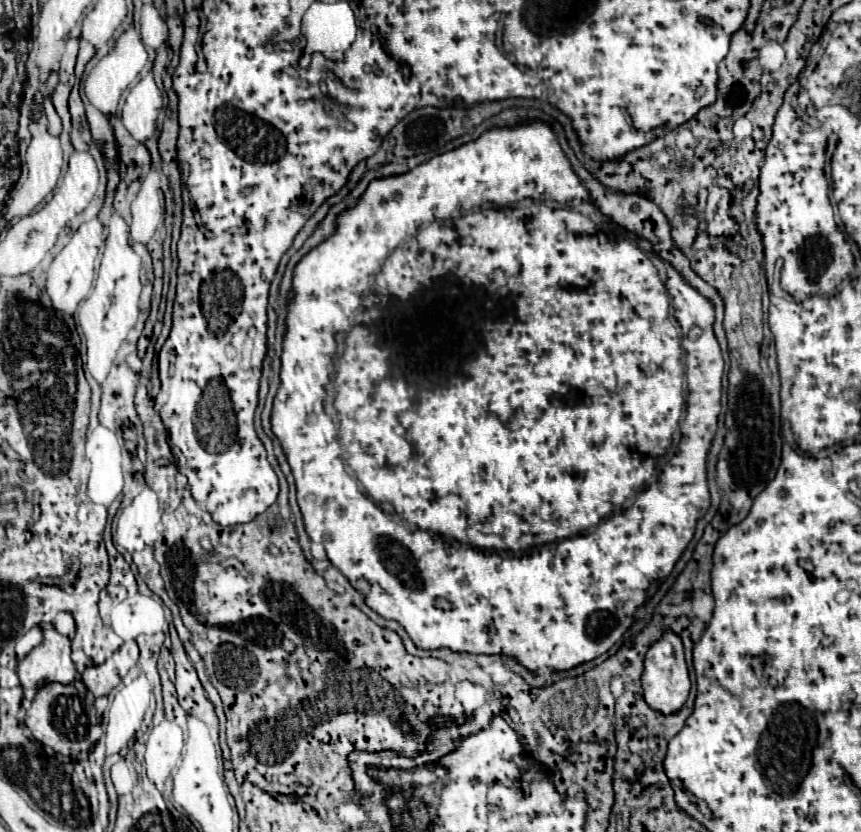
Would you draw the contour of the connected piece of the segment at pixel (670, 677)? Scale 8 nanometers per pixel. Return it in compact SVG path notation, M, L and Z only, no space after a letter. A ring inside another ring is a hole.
M664 630L662 636L650 644L646 658L644 658L642 688L644 688L646 704L656 708L658 712L672 714L684 706L688 692L690 692L690 678L688 678L688 668L686 668L686 660L684 660L682 640L672 630Z

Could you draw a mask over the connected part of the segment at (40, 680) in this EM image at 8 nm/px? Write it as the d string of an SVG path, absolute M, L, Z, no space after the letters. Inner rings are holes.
M52 626L44 628L44 644L18 662L18 678L26 702L32 702L38 688L48 682L74 682L76 666L70 658L70 638Z

